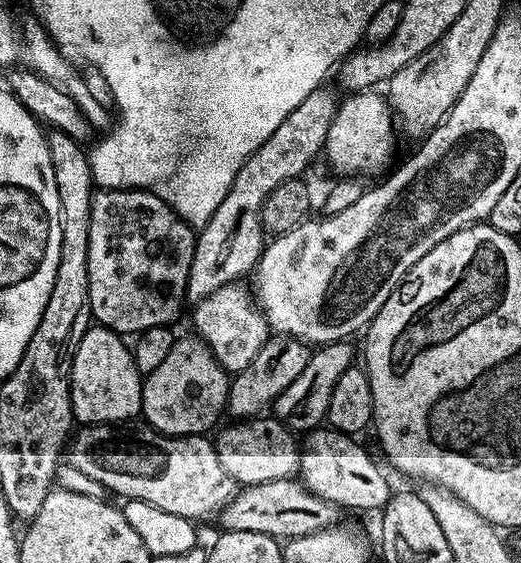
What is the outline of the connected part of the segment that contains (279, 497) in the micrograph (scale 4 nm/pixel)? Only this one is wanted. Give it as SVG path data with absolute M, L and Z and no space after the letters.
M284 478L254 486L241 486L233 499L219 511L219 519L222 531L263 532L278 540L288 540L336 527L339 522L337 514L339 508L335 504L315 496L300 481Z

